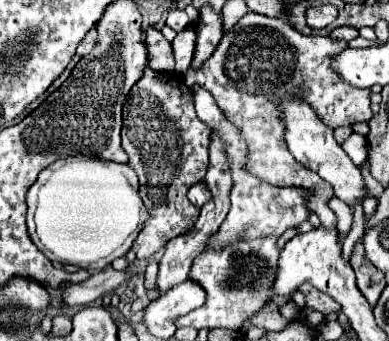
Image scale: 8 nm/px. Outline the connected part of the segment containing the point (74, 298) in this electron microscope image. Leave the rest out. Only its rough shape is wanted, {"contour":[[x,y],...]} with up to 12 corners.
{"contour":[[111,266],[69,284],[63,302],[87,306],[125,282]]}

